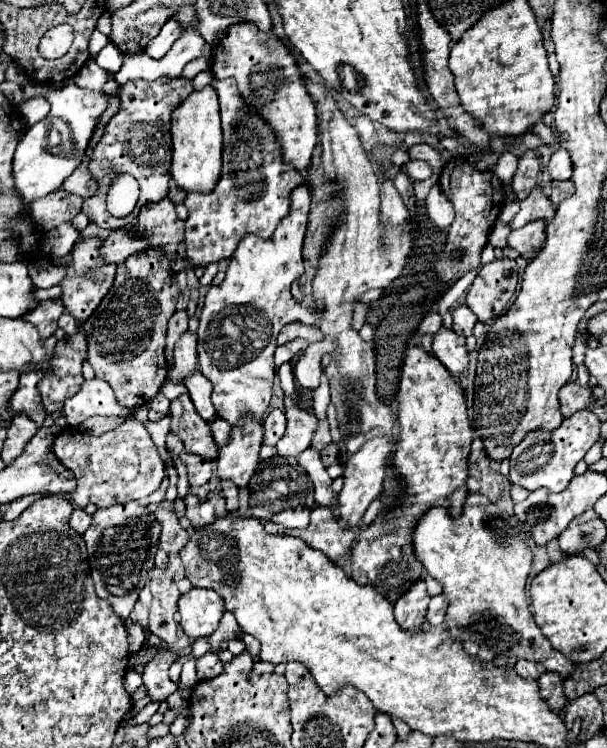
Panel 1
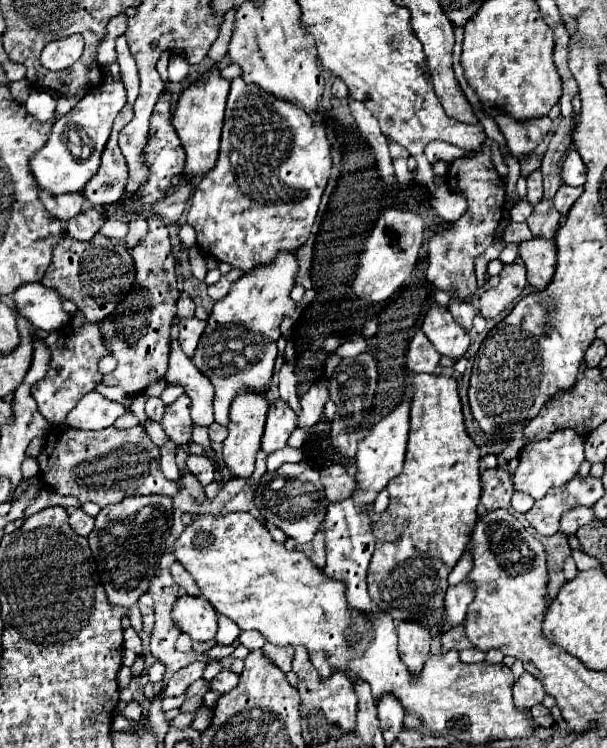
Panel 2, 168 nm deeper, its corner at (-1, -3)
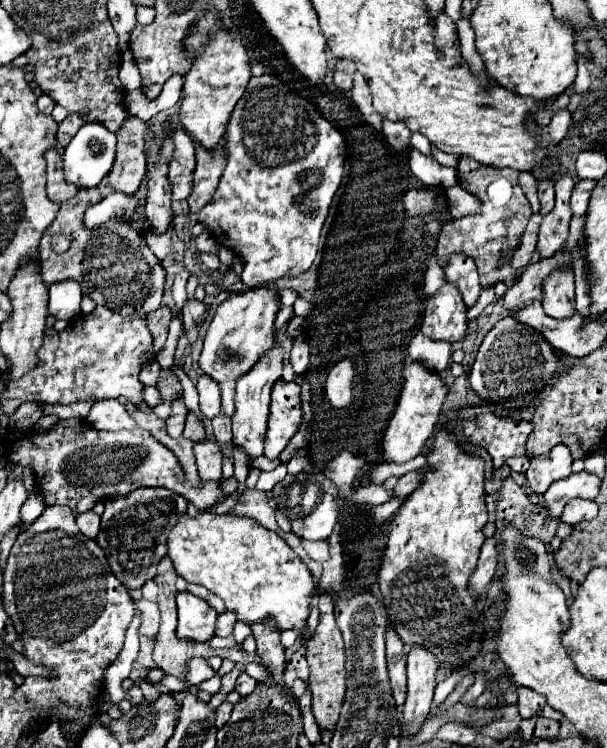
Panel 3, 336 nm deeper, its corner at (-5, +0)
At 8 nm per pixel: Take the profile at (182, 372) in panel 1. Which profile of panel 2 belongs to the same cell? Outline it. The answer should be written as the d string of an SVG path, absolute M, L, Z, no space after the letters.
M183 318L179 322L179 342L181 342L181 348L183 352L191 358L195 354L195 348L197 348L197 342L205 330L207 322L205 320L199 320L199 318Z

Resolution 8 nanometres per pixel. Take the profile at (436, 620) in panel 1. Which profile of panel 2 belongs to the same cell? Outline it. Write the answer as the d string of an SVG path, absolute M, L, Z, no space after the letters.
M463 580L455 586L449 586L447 590L447 606L445 606L445 620L451 622L453 626L463 624L465 616L467 616L467 606L471 602L475 594L475 586L471 586L471 582Z

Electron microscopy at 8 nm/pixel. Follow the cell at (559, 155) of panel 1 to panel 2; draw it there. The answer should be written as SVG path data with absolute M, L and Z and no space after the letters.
M569 150L569 152L565 154L563 166L561 166L565 184L569 184L569 186L583 186L585 180L587 180L585 170L587 170L587 166L581 162L579 154L577 154L575 150Z

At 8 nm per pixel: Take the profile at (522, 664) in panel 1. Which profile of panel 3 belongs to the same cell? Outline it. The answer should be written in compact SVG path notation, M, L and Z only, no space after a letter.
M517 687L517 695L519 695L519 701L517 701L517 705L519 705L519 715L521 715L523 719L541 713L541 709L545 707L545 699L543 699L543 695L539 695L537 691L531 691L531 689L527 689L527 687Z

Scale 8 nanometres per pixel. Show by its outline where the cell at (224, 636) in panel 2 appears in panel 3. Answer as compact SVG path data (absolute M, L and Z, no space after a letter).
M225 611L219 615L219 621L217 621L217 629L215 629L215 635L219 637L229 637L233 633L233 627L235 627L235 615L231 611Z

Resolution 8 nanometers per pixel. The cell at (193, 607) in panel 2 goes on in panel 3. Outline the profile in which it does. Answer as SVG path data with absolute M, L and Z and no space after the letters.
M177 593L177 611L179 611L179 625L177 635L191 641L209 641L215 635L215 625L219 613L207 605L207 601L191 595L191 593Z

